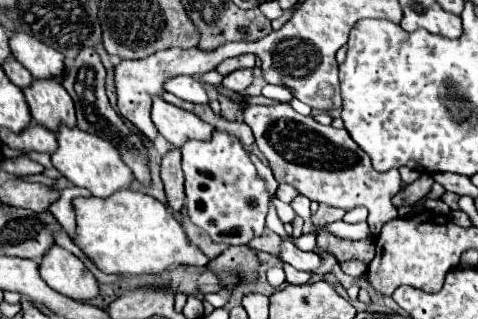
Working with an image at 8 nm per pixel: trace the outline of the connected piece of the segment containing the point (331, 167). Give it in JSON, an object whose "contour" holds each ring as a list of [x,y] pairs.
{"contour":[[[271,104],[271,106],[245,106],[243,120],[253,130],[255,142],[259,150],[267,156],[269,166],[279,184],[291,184],[297,188],[299,194],[307,196],[309,200],[323,202],[335,208],[351,210],[355,206],[365,206],[369,210],[369,230],[375,238],[381,232],[381,226],[393,218],[397,218],[397,208],[393,206],[391,198],[401,190],[401,176],[399,170],[377,172],[373,170],[369,156],[349,138],[349,132],[337,130],[333,126],[321,126],[313,116],[297,114],[289,104]]]}

